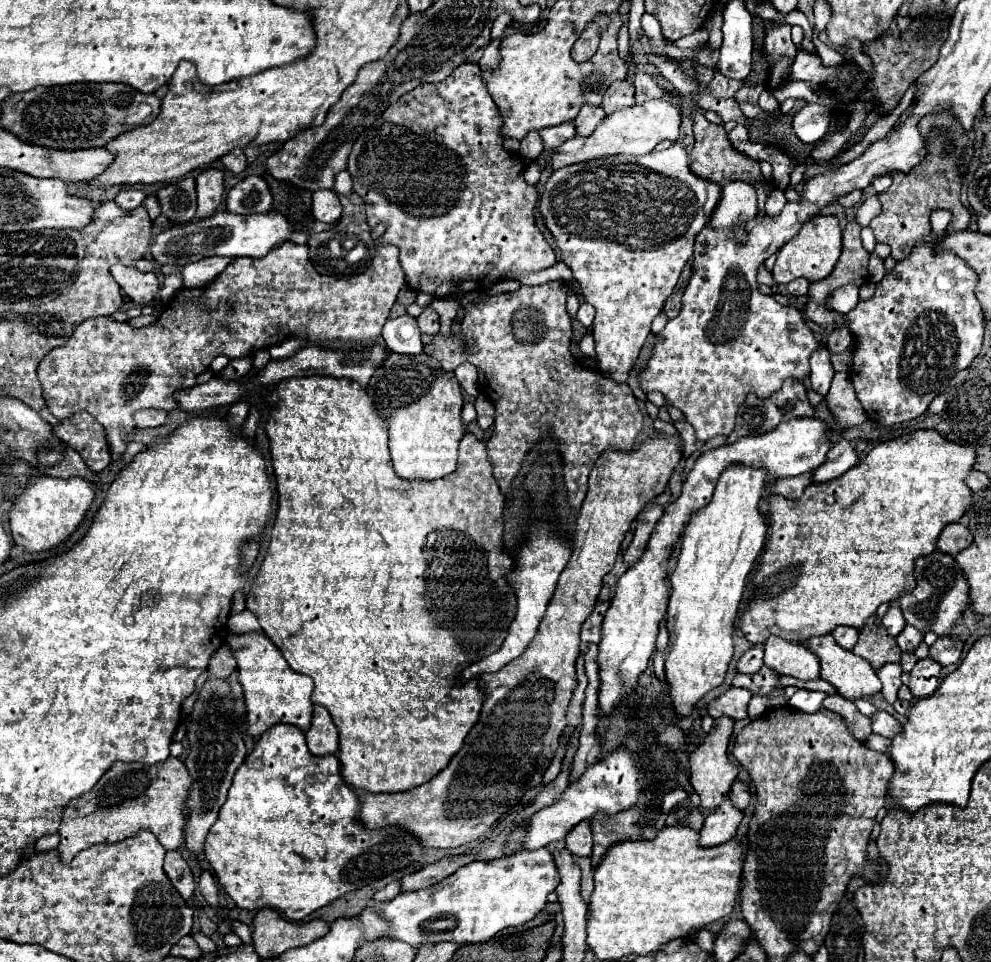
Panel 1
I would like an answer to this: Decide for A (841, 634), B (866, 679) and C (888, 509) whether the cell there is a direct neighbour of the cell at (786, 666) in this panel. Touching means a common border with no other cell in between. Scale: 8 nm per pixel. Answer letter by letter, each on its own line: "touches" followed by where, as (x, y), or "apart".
A: apart
B: touches (814, 655)
C: touches (780, 637)

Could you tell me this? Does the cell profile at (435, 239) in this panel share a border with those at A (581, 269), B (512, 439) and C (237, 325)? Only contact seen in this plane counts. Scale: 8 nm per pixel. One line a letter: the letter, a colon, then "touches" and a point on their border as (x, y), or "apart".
A: touches (537, 201)
B: touches (468, 293)
C: touches (398, 258)

